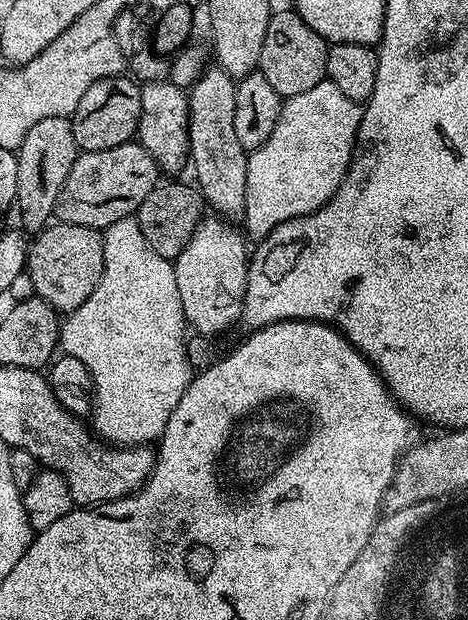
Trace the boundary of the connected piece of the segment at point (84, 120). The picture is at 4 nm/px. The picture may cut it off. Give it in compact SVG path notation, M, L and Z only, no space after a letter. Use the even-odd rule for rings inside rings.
M125 74L110 75L107 79L96 81L96 85L92 85L92 89L88 89L84 97L80 97L80 105L76 105L70 119L79 152L116 149L116 145L124 145L137 136L142 112L140 109L142 89L133 78L132 80L126 78Z

